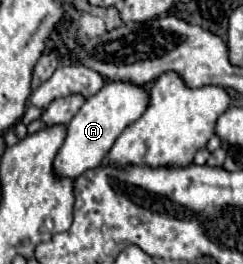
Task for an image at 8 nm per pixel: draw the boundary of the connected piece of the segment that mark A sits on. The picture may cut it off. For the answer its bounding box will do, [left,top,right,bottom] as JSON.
[55,80,149,178]

